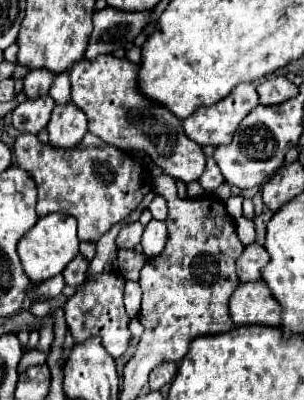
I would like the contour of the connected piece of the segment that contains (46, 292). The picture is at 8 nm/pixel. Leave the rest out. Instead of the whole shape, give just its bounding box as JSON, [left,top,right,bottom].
[34,274,64,300]

